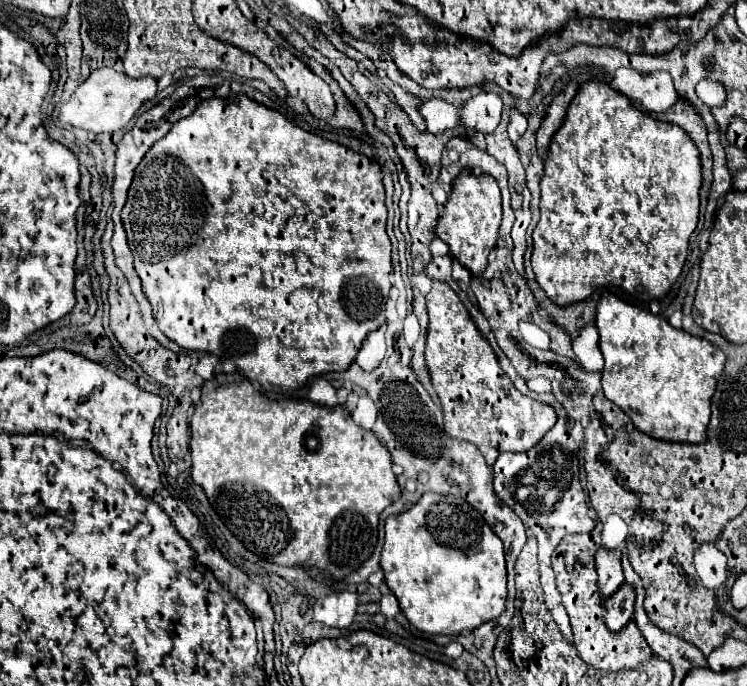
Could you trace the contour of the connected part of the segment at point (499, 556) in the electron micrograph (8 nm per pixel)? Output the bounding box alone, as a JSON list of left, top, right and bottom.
[380,493,506,635]

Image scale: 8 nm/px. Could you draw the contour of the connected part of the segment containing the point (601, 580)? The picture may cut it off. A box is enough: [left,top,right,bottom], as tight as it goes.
[596,547,624,597]

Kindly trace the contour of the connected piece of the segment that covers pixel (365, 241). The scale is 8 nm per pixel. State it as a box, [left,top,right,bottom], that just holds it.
[122,95,392,389]

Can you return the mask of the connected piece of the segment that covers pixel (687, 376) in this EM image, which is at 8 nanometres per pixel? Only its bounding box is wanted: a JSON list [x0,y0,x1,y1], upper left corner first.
[596,293,726,443]

